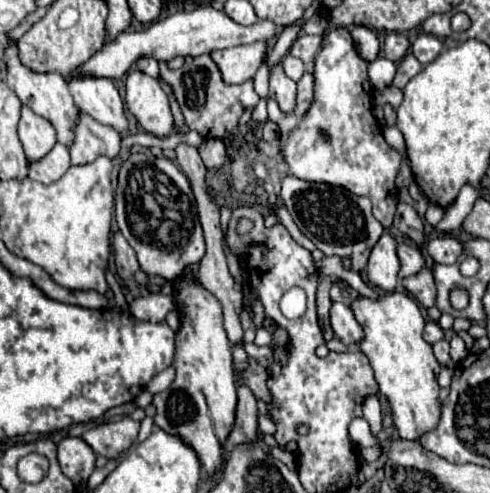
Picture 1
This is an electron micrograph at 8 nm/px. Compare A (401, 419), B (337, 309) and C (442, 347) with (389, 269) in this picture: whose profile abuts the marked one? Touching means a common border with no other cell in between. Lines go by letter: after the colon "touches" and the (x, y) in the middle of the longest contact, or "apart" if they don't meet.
A: touches (389, 292)
B: apart
C: apart

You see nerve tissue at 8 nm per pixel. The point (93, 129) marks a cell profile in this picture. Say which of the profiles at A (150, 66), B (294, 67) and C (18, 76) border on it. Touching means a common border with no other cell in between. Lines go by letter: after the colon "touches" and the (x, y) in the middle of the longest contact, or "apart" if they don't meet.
A: apart
B: apart
C: touches (72, 129)

